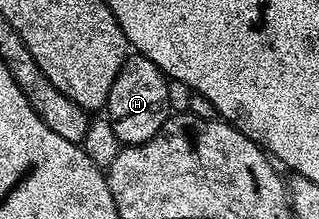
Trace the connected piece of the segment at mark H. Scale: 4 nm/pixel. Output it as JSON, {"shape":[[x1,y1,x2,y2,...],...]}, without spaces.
{"shape":[[130,55,124,61,123,67,116,72,114,87,110,87,106,106,106,116,121,146,146,143,168,120,168,82,169,78,150,59]]}

